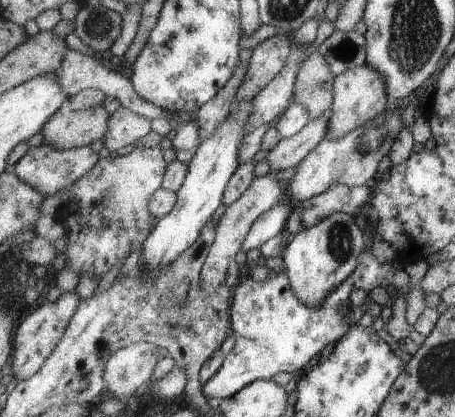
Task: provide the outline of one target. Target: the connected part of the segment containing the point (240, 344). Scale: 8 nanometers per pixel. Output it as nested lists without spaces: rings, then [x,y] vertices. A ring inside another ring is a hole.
[[[365,250],[361,255],[359,265],[349,279],[337,287],[333,293],[329,293],[329,297],[325,297],[323,305],[319,309],[311,309],[307,307],[303,301],[299,301],[299,297],[293,293],[291,289],[291,281],[286,270],[281,273],[271,272],[269,279],[266,281],[255,281],[245,273],[240,277],[237,285],[233,288],[232,297],[232,335],[235,337],[235,345],[233,349],[225,356],[222,368],[204,384],[203,393],[210,399],[211,397],[220,400],[229,399],[236,396],[242,389],[257,380],[273,380],[278,373],[301,372],[301,367],[307,365],[313,357],[317,357],[329,345],[336,344],[341,341],[341,337],[345,337],[349,333],[352,325],[347,321],[347,315],[343,315],[341,311],[351,304],[351,293],[362,289],[369,295],[376,287],[392,288],[393,276],[396,274],[395,265],[392,263],[381,263],[373,251]]]

